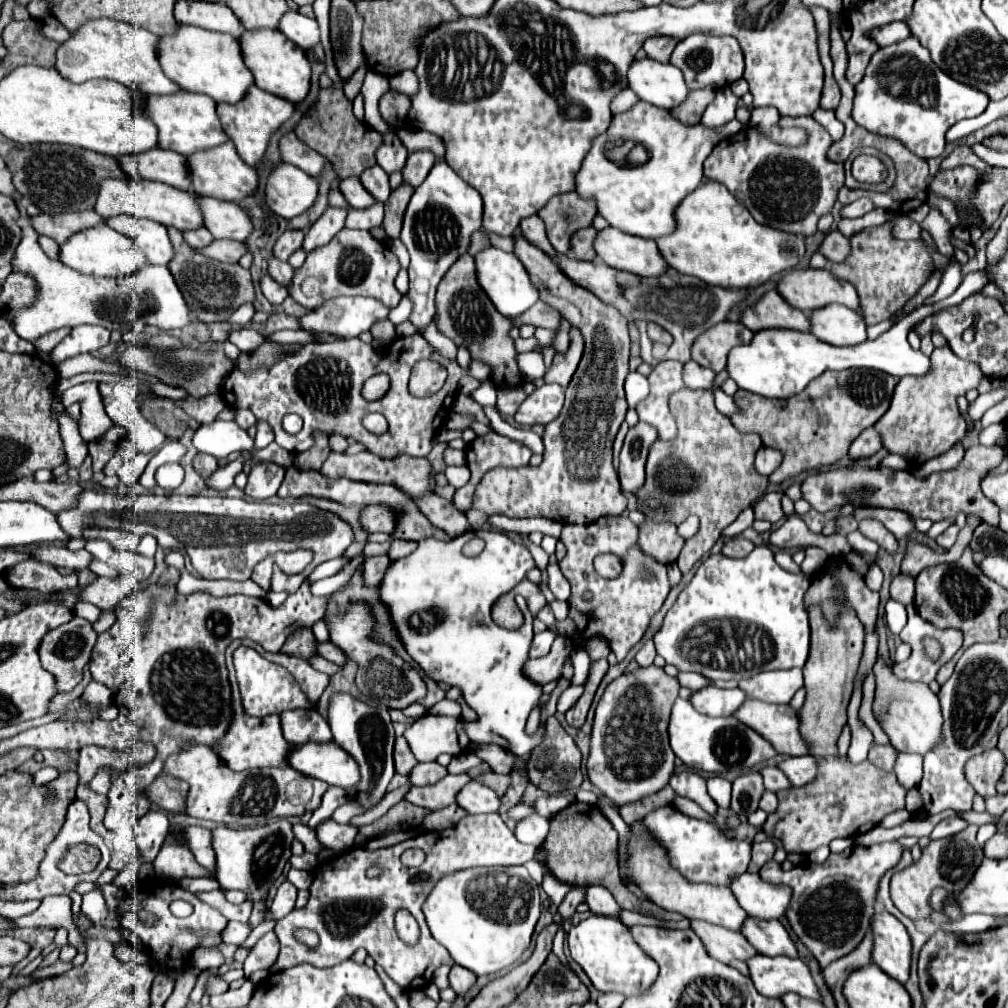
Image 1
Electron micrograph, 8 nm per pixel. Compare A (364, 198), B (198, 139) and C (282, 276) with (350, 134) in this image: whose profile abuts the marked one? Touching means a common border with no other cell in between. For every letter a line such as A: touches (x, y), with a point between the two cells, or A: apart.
A: touches (349, 176)
B: apart
C: apart

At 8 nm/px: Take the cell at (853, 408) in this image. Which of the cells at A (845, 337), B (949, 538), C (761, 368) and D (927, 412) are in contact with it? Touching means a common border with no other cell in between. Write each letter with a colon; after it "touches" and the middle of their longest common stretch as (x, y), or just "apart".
A: apart
B: apart
C: touches (816, 377)
D: touches (889, 403)

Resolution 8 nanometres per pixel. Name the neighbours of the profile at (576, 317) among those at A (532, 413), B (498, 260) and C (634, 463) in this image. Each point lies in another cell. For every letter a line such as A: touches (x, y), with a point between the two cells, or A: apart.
A: touches (561, 408)
B: touches (528, 274)
C: touches (619, 480)

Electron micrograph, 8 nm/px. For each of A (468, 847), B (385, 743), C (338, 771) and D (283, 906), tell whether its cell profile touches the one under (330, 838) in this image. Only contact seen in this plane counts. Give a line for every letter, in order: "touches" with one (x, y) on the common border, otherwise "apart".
A: touches (348, 849)
B: touches (322, 821)
C: apart
D: apart

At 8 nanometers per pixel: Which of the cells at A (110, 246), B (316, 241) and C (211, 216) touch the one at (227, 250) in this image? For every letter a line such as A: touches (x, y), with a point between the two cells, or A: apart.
A: apart
B: apart
C: touches (231, 239)

